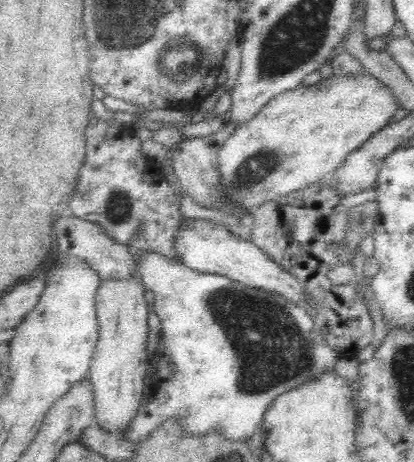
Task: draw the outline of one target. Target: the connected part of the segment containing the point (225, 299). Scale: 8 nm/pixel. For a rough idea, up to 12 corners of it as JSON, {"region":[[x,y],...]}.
{"region":[[157,251],[161,337],[131,443],[243,438],[356,351],[277,294]]}

